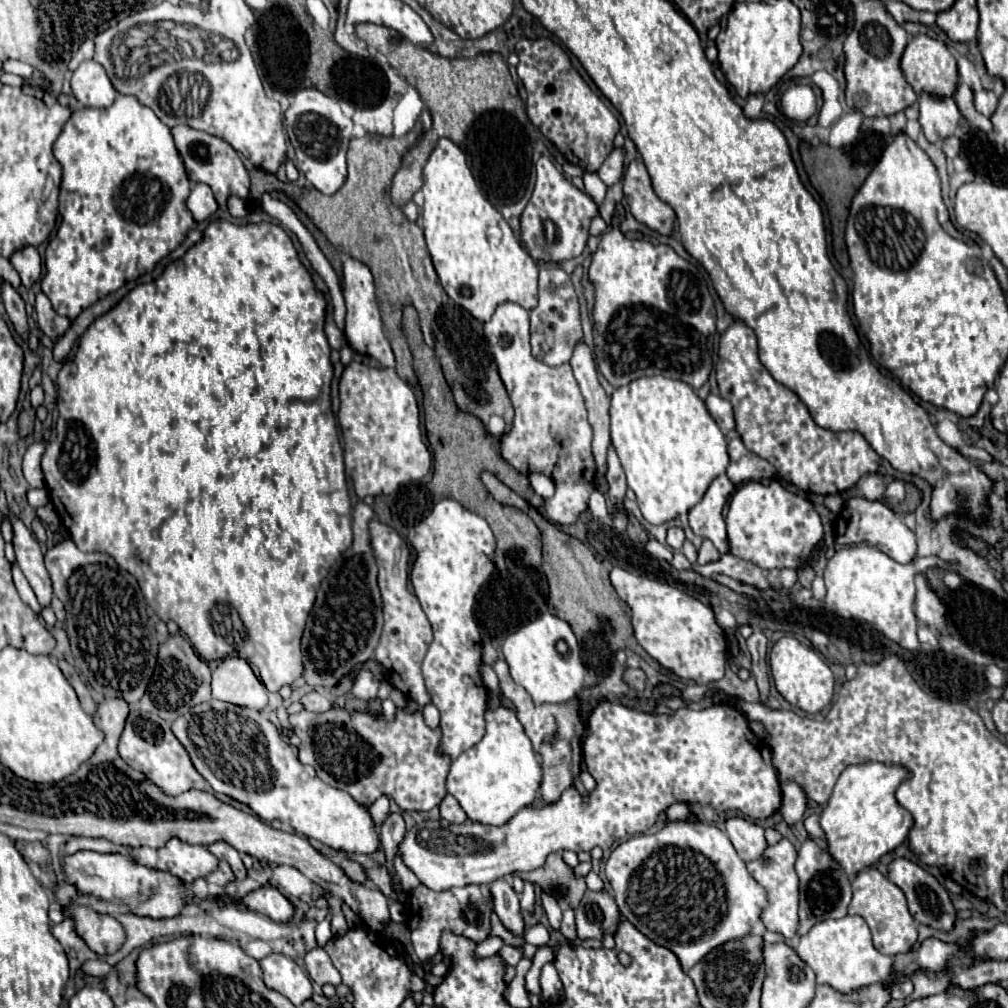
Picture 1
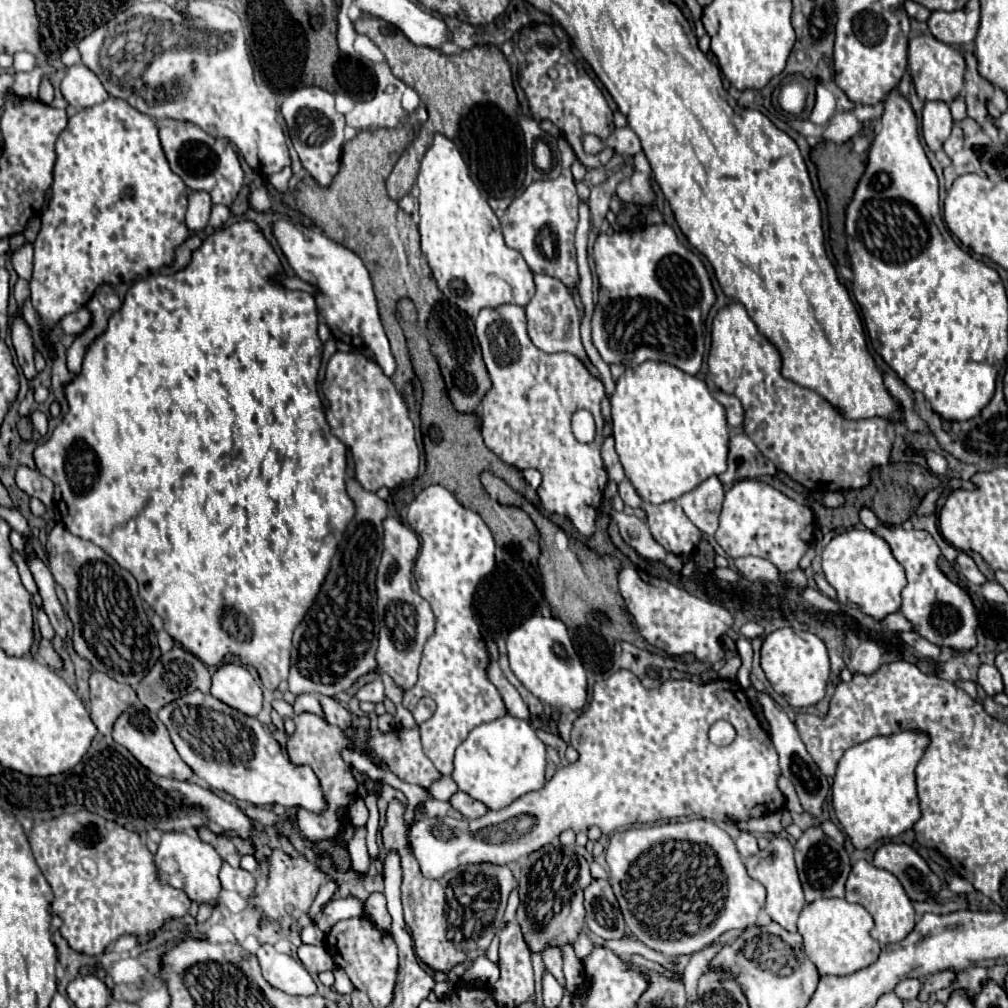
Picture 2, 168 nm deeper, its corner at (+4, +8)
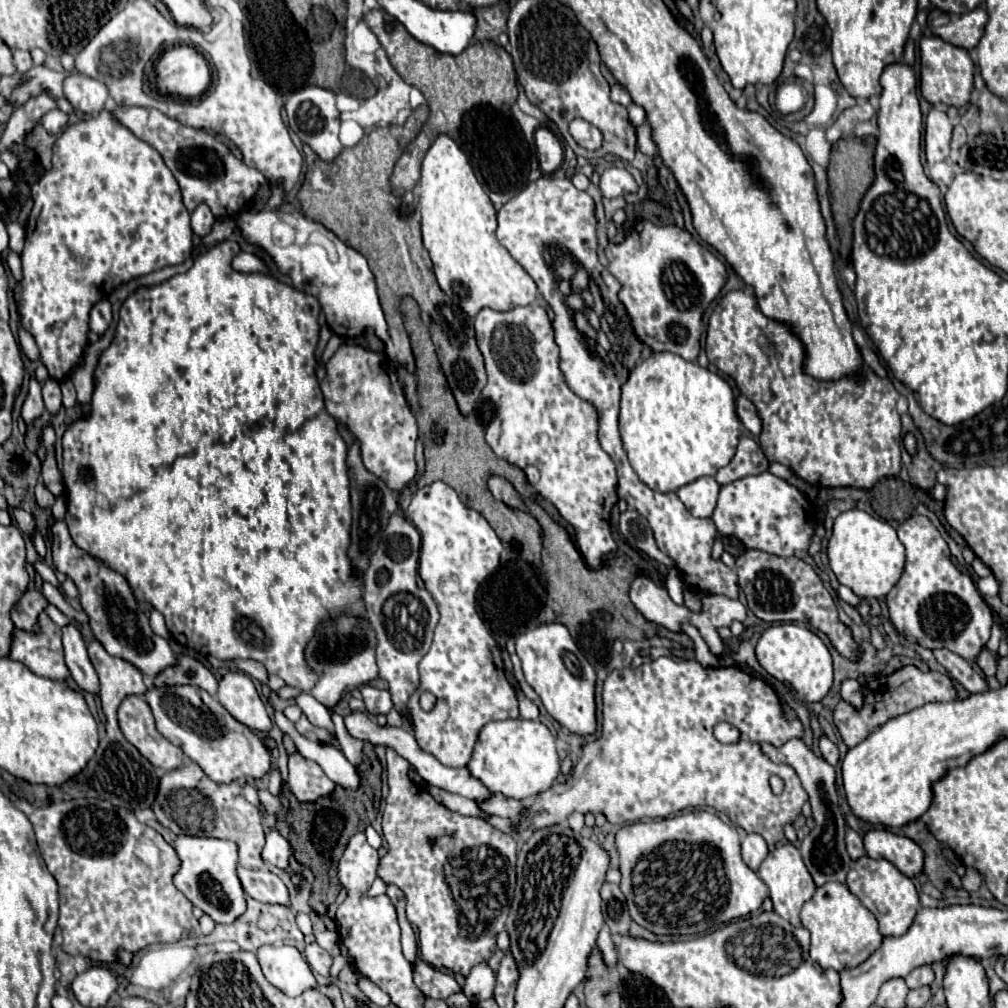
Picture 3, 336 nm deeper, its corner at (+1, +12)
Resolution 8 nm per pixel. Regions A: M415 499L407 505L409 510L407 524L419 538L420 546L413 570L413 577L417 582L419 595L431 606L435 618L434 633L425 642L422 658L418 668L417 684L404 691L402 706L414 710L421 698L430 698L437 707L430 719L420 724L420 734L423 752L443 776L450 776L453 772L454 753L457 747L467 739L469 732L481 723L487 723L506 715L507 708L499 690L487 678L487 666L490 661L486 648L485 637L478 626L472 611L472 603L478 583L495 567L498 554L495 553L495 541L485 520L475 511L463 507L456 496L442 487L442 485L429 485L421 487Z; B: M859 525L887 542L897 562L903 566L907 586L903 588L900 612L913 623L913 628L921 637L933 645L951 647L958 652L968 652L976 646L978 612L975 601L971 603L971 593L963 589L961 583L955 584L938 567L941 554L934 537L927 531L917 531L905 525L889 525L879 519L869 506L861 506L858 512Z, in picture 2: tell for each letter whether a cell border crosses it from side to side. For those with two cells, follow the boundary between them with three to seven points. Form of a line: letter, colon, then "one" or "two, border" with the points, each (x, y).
A: one
B: one

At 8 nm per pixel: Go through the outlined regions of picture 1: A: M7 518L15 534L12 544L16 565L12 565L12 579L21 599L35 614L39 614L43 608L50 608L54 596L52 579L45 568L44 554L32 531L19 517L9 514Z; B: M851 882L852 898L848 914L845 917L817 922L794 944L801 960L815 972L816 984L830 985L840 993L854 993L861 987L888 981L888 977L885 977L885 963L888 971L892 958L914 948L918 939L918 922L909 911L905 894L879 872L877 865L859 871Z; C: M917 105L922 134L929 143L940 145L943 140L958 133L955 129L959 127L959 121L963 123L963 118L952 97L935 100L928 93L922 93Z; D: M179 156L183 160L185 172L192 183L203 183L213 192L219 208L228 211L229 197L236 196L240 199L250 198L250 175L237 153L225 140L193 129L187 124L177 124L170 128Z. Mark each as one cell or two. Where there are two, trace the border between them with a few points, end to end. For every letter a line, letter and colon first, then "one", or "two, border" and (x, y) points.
A: two, border (16, 565), (20, 568), (38, 602), (43, 607)
B: two, border (848, 914), (858, 914), (866, 922), (872, 944), (891, 958)
C: one
D: one

